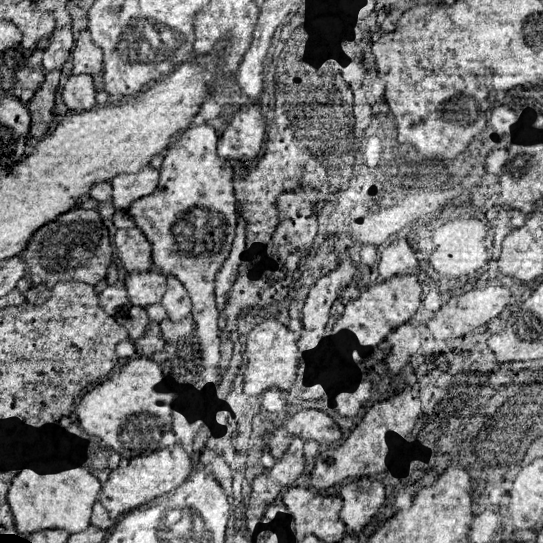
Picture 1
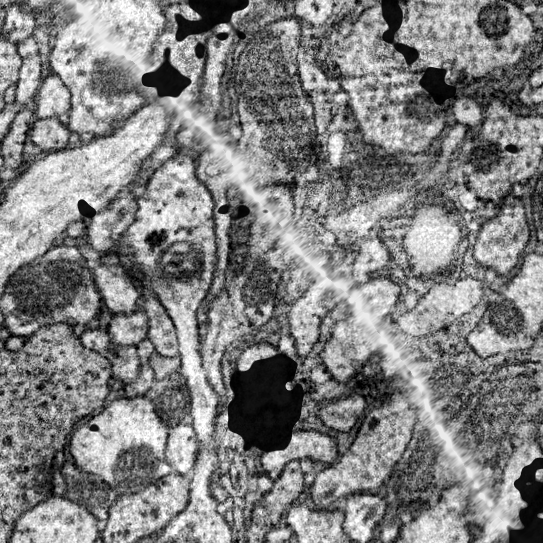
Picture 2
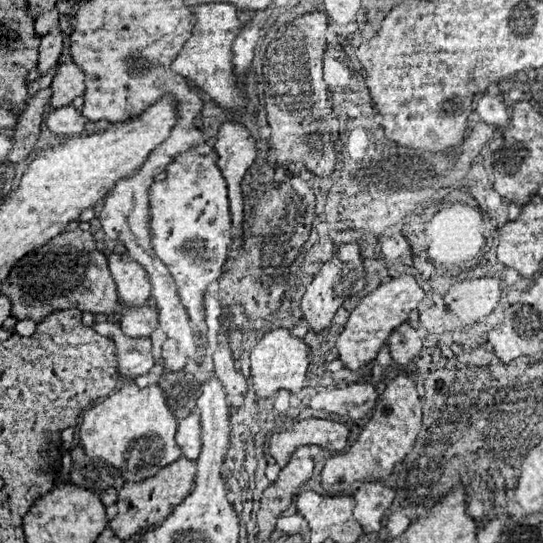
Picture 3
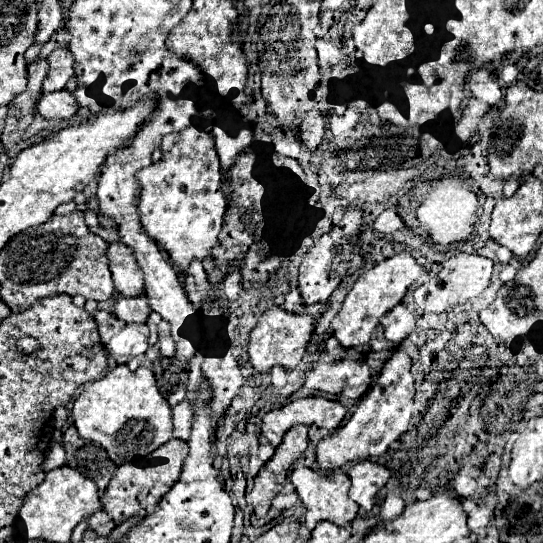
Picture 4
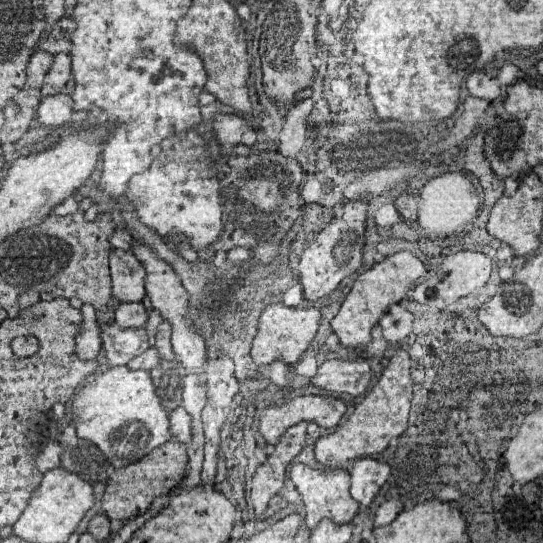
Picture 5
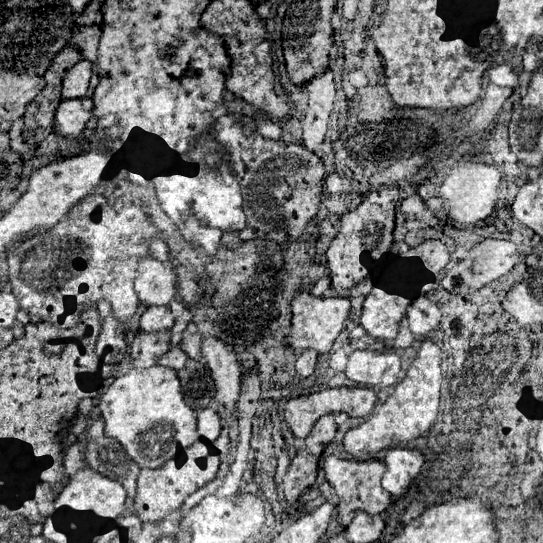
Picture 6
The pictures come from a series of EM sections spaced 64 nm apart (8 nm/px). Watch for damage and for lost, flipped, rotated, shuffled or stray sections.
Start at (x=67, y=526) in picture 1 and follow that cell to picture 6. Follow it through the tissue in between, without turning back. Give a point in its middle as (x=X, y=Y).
(x=88, y=502)

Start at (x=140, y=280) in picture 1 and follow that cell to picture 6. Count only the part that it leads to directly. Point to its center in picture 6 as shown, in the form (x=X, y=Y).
(x=155, y=320)

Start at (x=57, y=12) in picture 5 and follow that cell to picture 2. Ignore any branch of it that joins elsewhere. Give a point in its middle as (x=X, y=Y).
(x=30, y=74)

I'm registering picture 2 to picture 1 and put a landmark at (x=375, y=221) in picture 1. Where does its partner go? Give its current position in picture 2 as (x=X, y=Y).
(x=346, y=226)

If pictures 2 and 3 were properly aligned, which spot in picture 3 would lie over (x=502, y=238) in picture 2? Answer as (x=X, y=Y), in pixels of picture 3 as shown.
(x=525, y=241)

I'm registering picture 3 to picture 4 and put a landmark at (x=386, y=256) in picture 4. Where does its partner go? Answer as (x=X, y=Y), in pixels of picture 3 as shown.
(x=391, y=275)

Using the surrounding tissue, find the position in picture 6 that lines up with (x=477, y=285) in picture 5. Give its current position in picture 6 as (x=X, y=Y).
(x=504, y=275)

